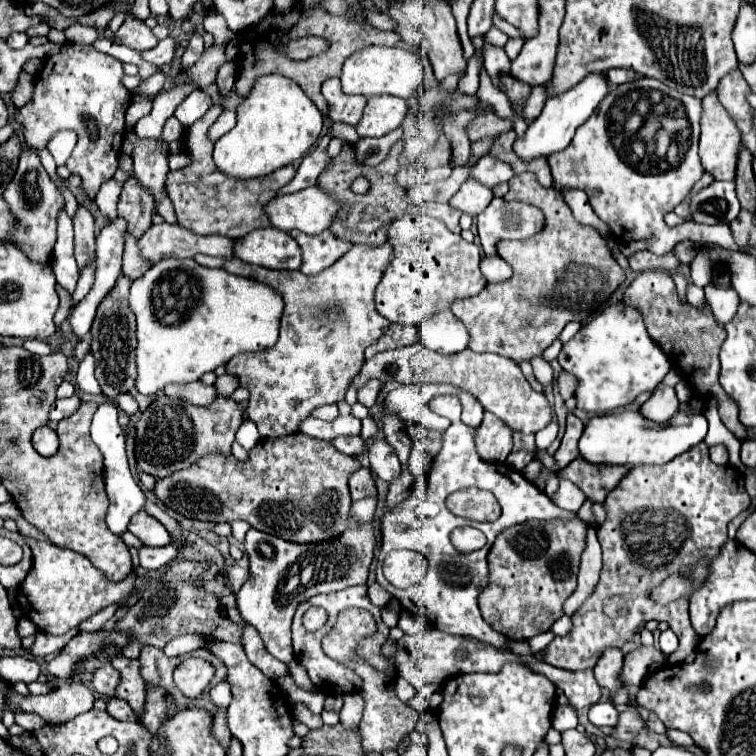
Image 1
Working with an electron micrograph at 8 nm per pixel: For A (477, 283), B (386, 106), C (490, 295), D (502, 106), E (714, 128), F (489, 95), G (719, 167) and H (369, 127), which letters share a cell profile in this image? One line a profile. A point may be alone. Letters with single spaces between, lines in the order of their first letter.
A
B H
C
D F
E G

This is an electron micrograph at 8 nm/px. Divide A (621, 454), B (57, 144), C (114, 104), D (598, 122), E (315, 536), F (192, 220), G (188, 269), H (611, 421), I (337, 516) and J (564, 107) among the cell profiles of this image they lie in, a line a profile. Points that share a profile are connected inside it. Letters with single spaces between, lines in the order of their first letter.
A H
B
C
D
E I
F
G
J

